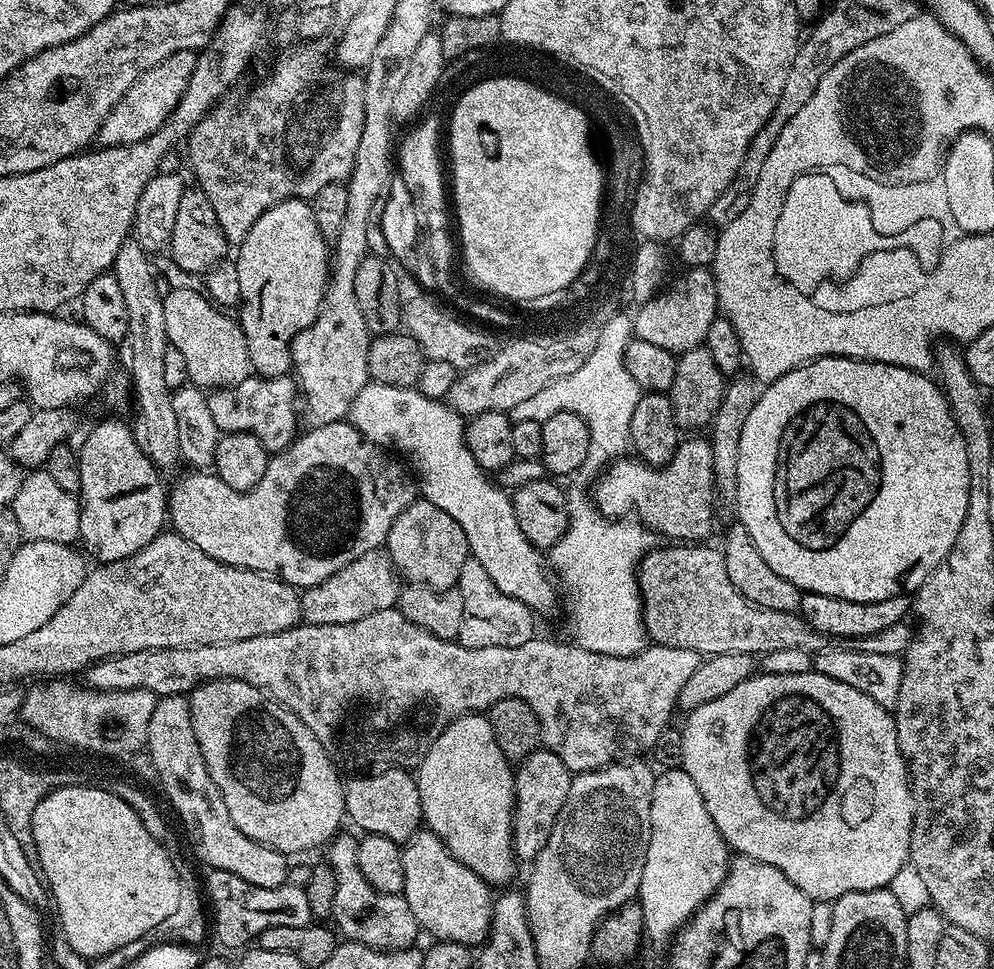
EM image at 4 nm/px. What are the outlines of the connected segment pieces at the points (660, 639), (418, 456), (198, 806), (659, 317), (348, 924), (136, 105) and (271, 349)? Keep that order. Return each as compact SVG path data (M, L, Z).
M684 542L668 547L672 548L657 546L646 553L636 574L644 625L652 644L694 650L704 658L718 654L750 654L762 658L774 650L806 650L815 654L826 647L826 637L821 632L815 632L796 612L766 610L738 594L738 590L734 590L734 582L730 582L730 574L726 574L724 554L719 547L689 546Z
M370 382L362 386L362 390L358 390L358 398L354 398L347 419L370 442L379 444L381 448L391 450L393 453L401 452L396 454L407 461L411 471L418 477L419 495L434 506L438 506L438 510L446 510L446 514L450 514L450 518L454 518L454 522L462 526L462 534L466 534L471 559L482 562L486 574L494 578L494 584L498 586L498 590L502 590L502 594L518 598L518 602L522 602L533 614L539 614L541 617L550 615L555 608L558 608L557 581L541 549L532 545L526 534L522 534L514 514L511 495L501 488L499 483L492 481L491 484L488 481L491 480L489 473L480 468L478 462L474 462L474 454L470 454L470 450L464 444L465 417L449 408L444 400L426 398L415 386L399 388Z
M187 695L157 699L154 714L150 714L146 753L157 770L159 787L164 787L173 810L180 815L188 831L188 840L202 863L209 864L207 867L212 870L238 874L242 882L250 882L254 886L273 888L288 883L289 857L262 842L254 842L254 838L246 838L246 834L234 826L234 818L230 818L230 810L226 810L226 802L222 802L222 794L206 770L206 762L194 734Z
M689 268L681 271L681 275L673 280L656 296L646 303L643 303L638 312L633 315L634 333L633 335L644 342L653 343L667 352L679 354L688 352L690 349L699 347L706 336L706 331L710 328L711 322L716 320L719 313L717 302L716 277L708 268Z
M337 835L326 848L328 851L326 863L334 874L336 887L334 910L330 917L335 931L345 941L359 942L380 952L397 952L403 948L413 947L417 943L416 939L422 936L418 918L414 918L414 910L410 910L403 894L377 892L374 886L366 882L358 866L357 837L344 835Z
M196 52L170 54L170 58L158 62L158 66L146 70L146 74L142 74L142 78L138 78L138 82L134 82L134 86L130 86L126 94L122 94L114 110L110 110L106 122L102 122L99 143L109 148L116 148L120 144L133 144L145 140L150 138L150 134L157 132L178 106L190 82L190 74L194 74L196 57Z
M287 200L286 202L278 202L270 210L266 210L266 214L262 214L262 218L258 218L258 222L254 222L254 226L246 234L246 238L240 241L238 251L240 253L234 257L236 265L236 273L238 274L238 286L240 287L240 302L238 313L238 323L244 332L244 337L248 340L248 349L250 350L250 362L252 363L252 371L255 375L262 377L269 376L286 376L289 375L292 366L292 340L302 330L306 330L314 322L314 318L320 309L320 303L324 297L324 287L328 285L328 274L330 271L330 244L329 241L318 230L318 222L312 213L312 205L307 200Z

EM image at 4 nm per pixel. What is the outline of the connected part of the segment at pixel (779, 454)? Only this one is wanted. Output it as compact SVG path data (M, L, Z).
M819 356L816 360L810 360L807 364L801 364L800 367L782 374L782 378L771 381L765 387L768 389L765 392L763 389L757 395L756 405L750 410L750 416L746 419L746 424L743 427L741 445L738 449L737 488L734 497L734 503L736 503L735 519L742 526L746 526L746 534L750 534L750 538L754 538L754 546L758 546L758 554L762 554L762 558L766 558L767 564L777 574L782 574L782 578L794 582L794 586L798 586L801 593L826 594L834 598L846 598L850 602L862 602L863 604L912 594L922 586L922 582L926 582L929 574L950 554L950 546L954 546L954 538L958 538L958 530L962 530L962 518L966 518L966 506L970 494L970 470L966 462L966 442L962 442L960 427L956 424L956 417L952 414L948 397L944 395L941 385L935 379L932 381L932 378L931 375L922 372L915 372L909 368L894 366L893 364L880 364L876 360L851 360L848 356Z

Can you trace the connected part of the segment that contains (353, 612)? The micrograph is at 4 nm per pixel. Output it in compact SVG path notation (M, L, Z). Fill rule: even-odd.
M375 548L350 562L350 566L338 570L338 574L330 574L326 582L303 589L300 610L303 619L310 624L358 622L358 618L366 618L366 614L378 614L378 610L395 608L401 587L402 580L392 565L391 556L387 551Z

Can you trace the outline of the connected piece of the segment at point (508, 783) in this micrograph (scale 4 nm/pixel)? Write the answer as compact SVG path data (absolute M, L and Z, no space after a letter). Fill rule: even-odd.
M469 714L459 716L452 721L448 727L442 730L442 734L425 752L418 767L415 769L414 775L418 786L418 798L422 798L423 823L426 825L427 831L433 832L438 839L444 841L444 845L450 850L450 854L454 854L454 858L458 858L458 862L462 862L462 866L474 870L474 874L478 874L478 878L482 878L489 886L497 886L496 884L504 884L500 886L511 885L508 883L515 878L516 867L518 867L516 853L512 851L512 811L516 805L516 777L513 765L504 757L498 742L494 738L494 730L490 726L487 715Z

